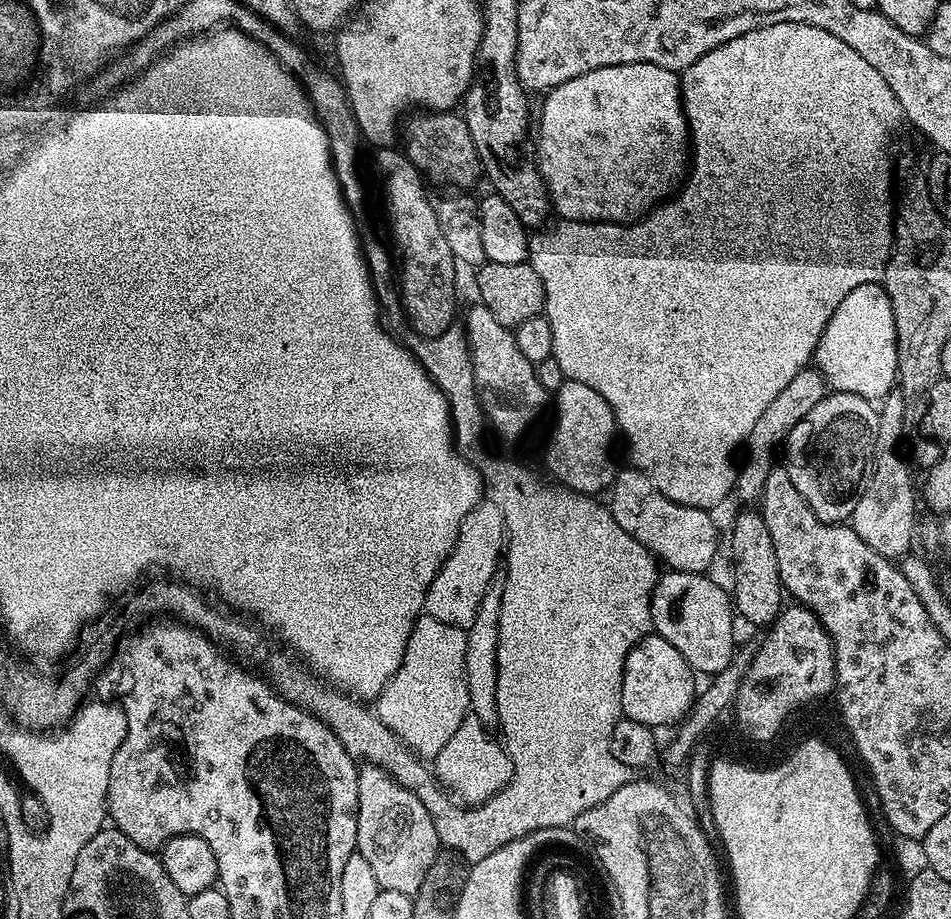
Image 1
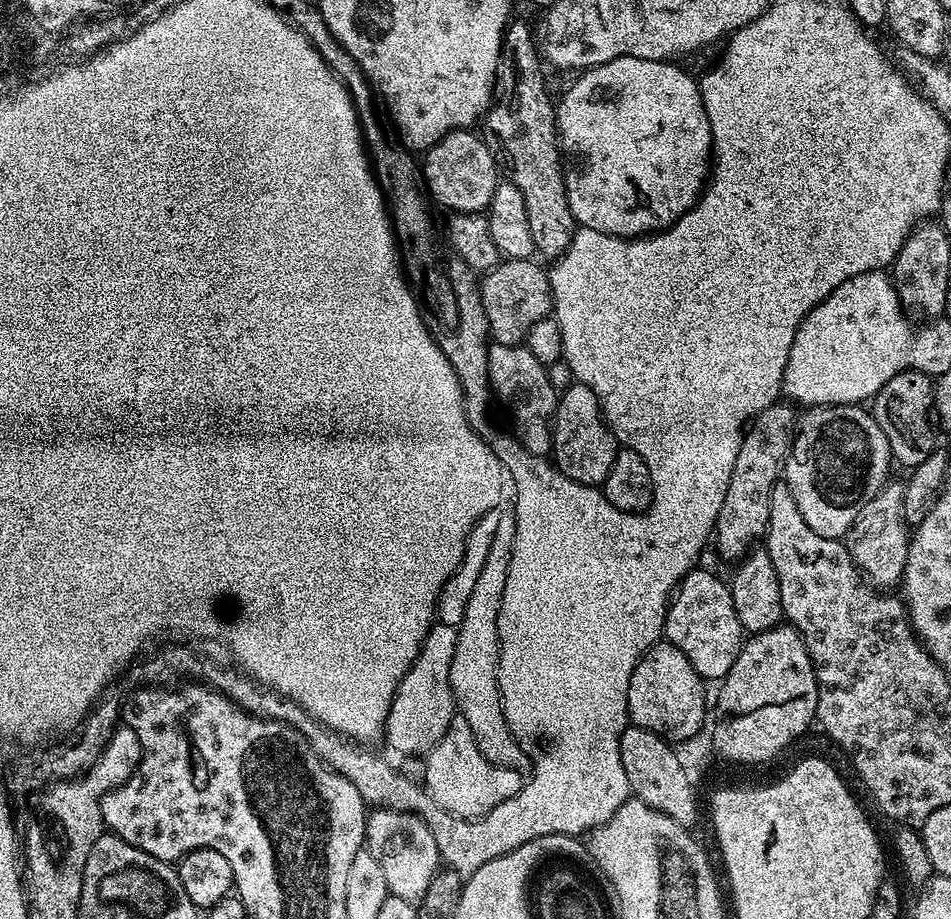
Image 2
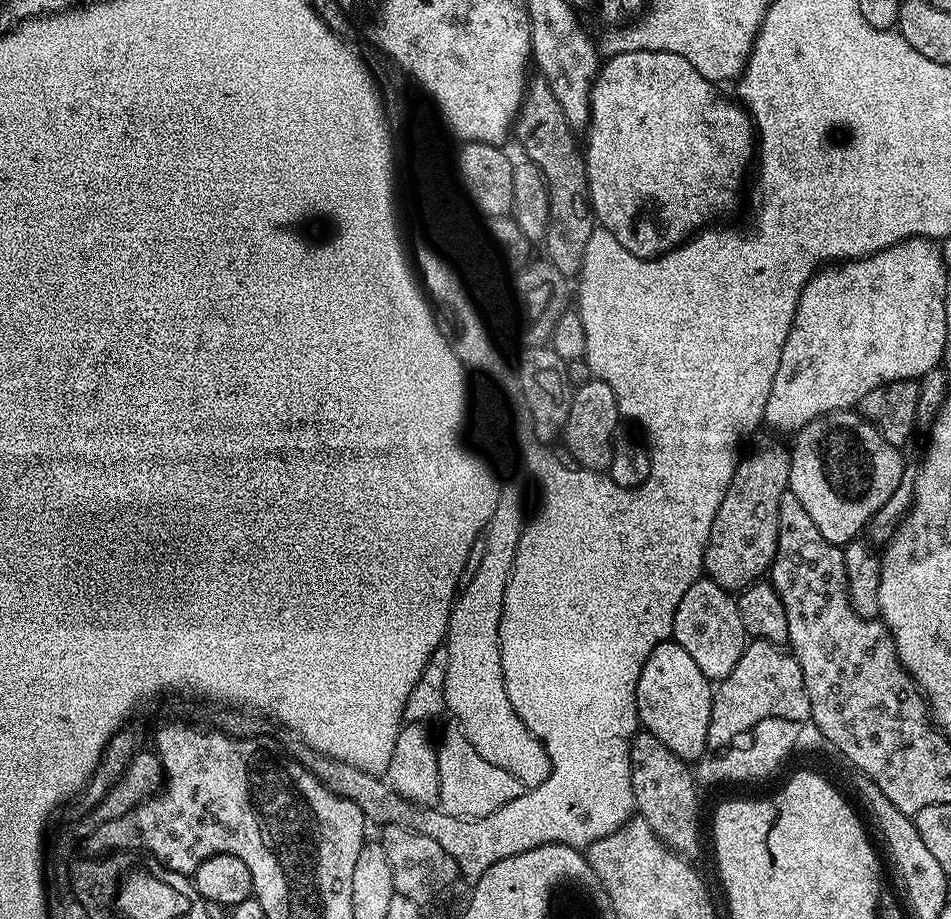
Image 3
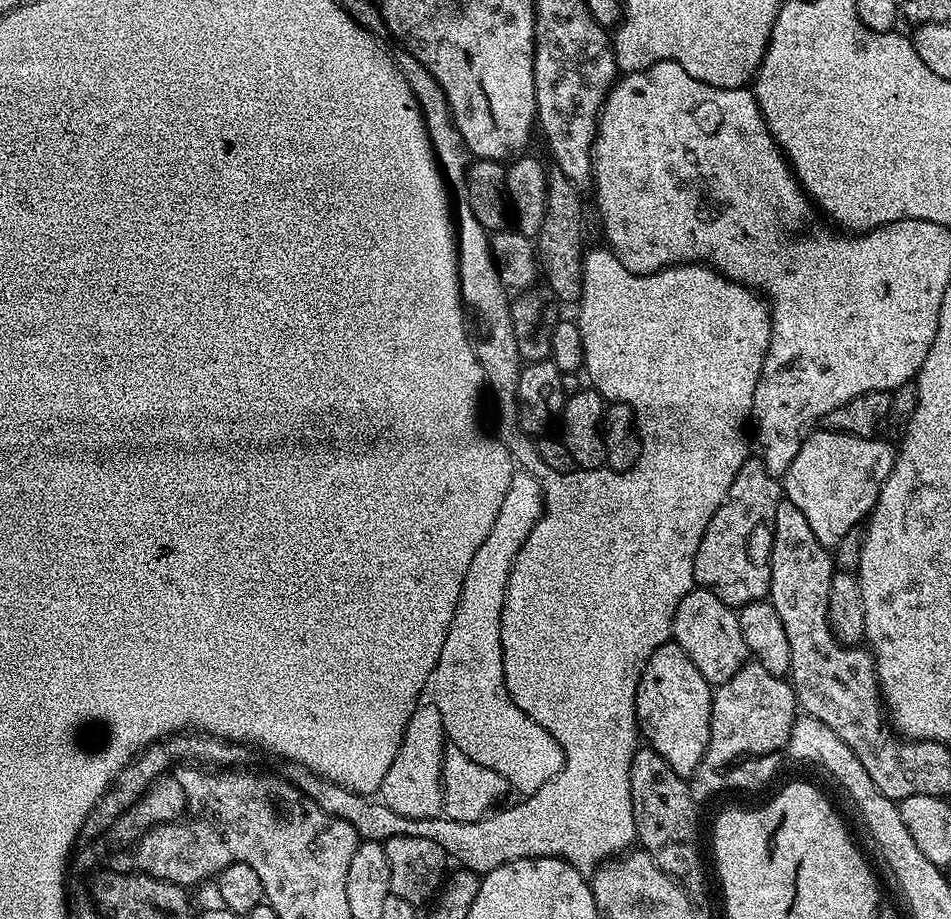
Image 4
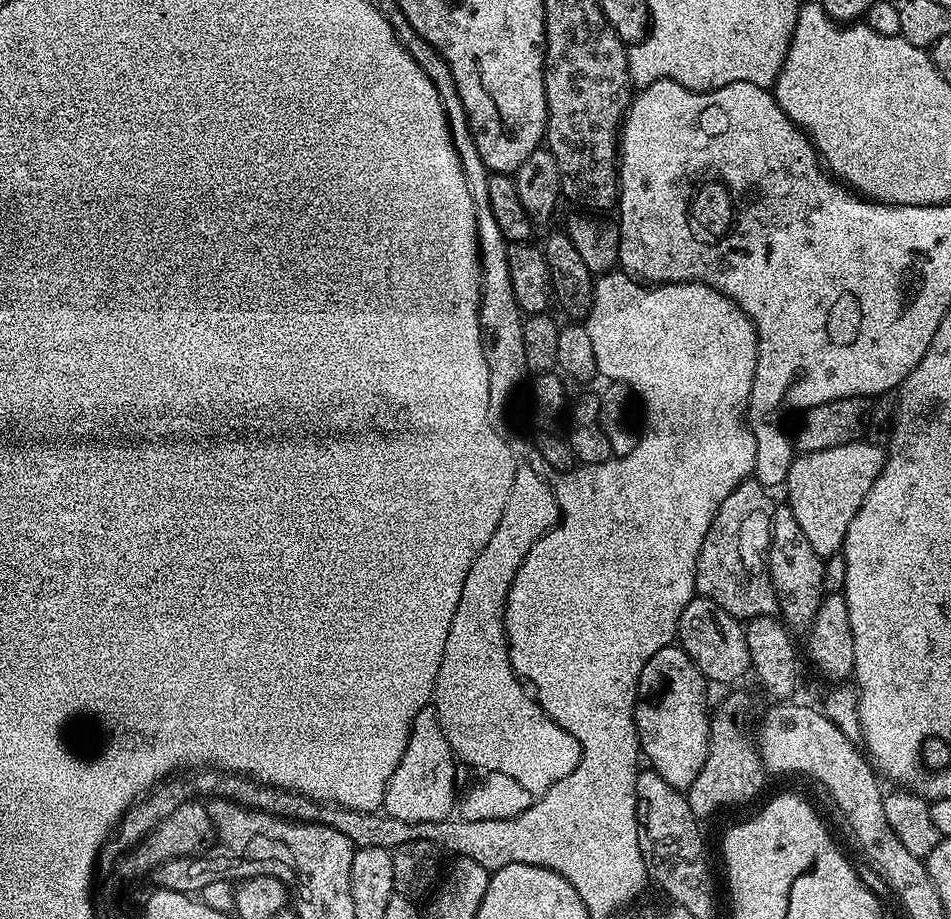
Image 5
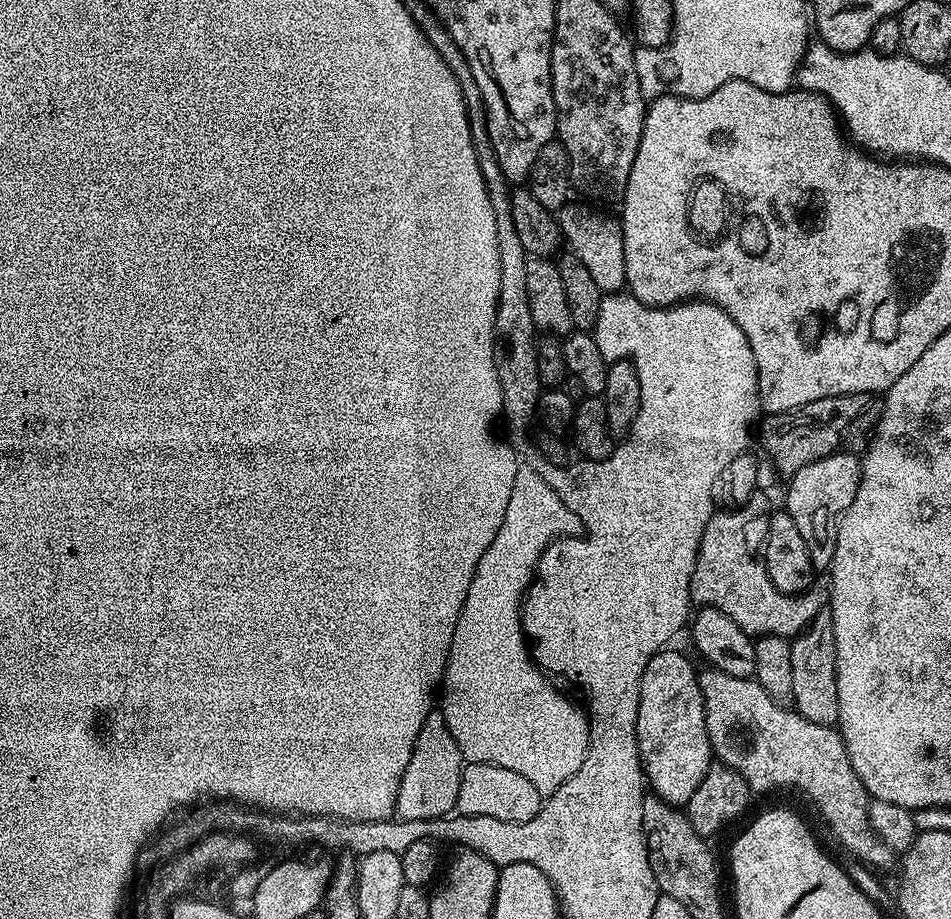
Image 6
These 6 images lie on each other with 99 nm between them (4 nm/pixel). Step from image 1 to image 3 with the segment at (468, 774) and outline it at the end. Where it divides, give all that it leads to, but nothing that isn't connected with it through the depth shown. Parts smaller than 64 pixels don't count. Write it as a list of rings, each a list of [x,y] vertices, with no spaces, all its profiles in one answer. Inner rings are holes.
[[[450,724],[437,743],[439,768],[439,809],[450,817],[480,819],[488,817],[506,802],[518,798],[526,790],[512,774],[493,766],[482,758],[459,727]]]

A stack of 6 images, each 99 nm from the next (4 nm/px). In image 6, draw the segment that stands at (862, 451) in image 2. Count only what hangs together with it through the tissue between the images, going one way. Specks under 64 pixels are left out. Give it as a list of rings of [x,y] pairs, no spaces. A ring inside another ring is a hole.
[[[837,450],[818,458],[818,462],[810,462],[810,466],[802,466],[802,470],[798,470],[787,481],[786,510],[798,525],[798,530],[806,542],[806,550],[810,550],[813,569],[831,569],[836,545],[836,525],[840,515],[850,506],[854,494],[858,494],[860,462],[859,455],[847,450]]]

